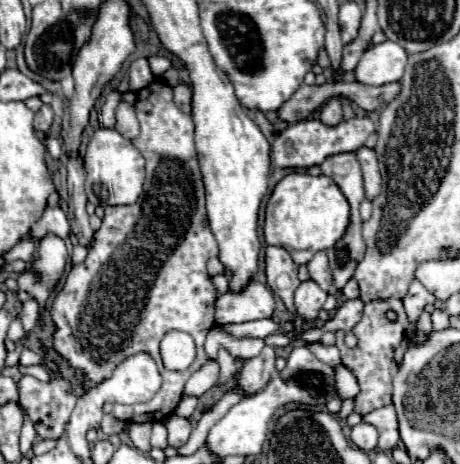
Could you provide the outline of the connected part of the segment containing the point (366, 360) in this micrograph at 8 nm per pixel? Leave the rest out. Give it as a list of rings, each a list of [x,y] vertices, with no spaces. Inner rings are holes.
[[[378,299],[378,301],[370,301],[364,305],[362,319],[354,327],[354,335],[358,339],[356,347],[350,349],[344,345],[344,339],[336,339],[342,365],[354,373],[360,385],[360,393],[354,397],[354,413],[366,415],[392,401],[392,361],[394,361],[394,351],[400,345],[400,339],[404,337],[406,329],[408,329],[408,317],[404,313],[402,301],[400,299]],[[390,309],[398,313],[396,323],[390,323],[384,317],[384,313]]]

